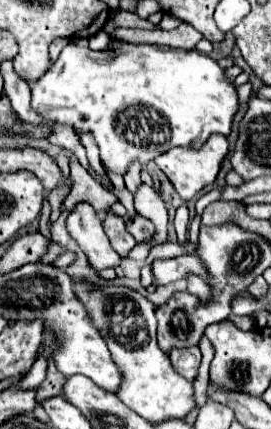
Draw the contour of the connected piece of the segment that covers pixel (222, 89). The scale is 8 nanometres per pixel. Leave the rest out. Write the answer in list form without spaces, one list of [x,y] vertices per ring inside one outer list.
[[[69,43],[67,47],[63,47],[53,67],[33,83],[33,109],[37,109],[47,123],[65,123],[79,133],[87,131],[95,135],[105,167],[113,173],[123,175],[133,159],[139,159],[141,165],[147,165],[157,155],[173,147],[201,149],[213,133],[227,137],[231,133],[233,117],[239,109],[239,99],[237,87],[227,79],[223,67],[215,59],[196,49],[187,51],[165,45],[117,43],[115,51],[111,53],[91,51],[87,47]]]

